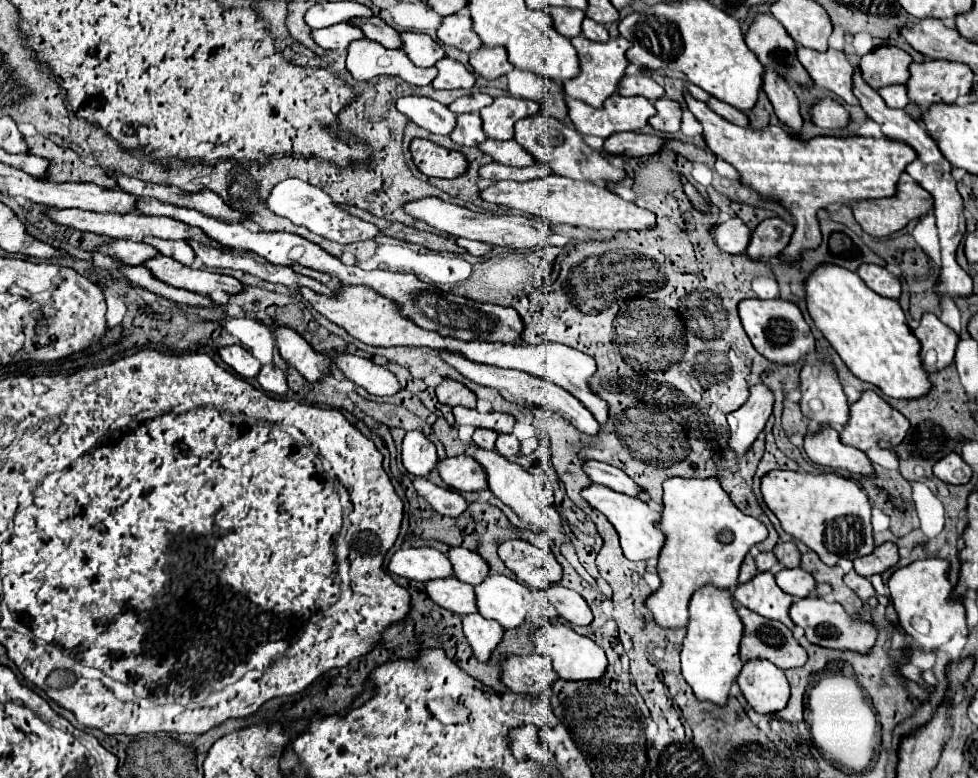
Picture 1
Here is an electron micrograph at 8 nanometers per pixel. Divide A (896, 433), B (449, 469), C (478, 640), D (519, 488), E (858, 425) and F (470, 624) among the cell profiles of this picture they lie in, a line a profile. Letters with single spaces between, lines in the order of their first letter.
A E
B
C F
D

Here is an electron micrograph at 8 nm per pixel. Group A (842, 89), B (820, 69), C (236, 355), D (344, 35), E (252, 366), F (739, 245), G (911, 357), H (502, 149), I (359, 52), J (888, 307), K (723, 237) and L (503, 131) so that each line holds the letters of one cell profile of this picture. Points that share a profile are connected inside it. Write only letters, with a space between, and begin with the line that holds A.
A B
C E
D
F K
G J
H
I
L

